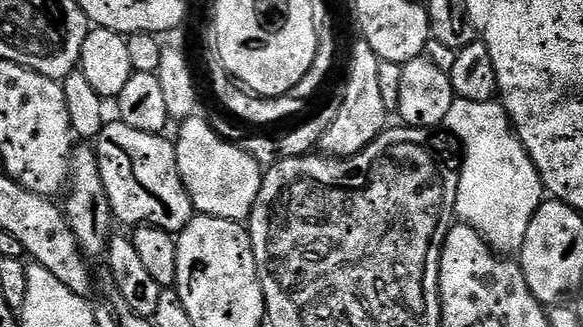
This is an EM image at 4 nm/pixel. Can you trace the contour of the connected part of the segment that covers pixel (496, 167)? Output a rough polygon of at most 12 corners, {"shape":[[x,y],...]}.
{"shape":[[457,98],[454,215],[518,253],[543,179],[499,102]]}

